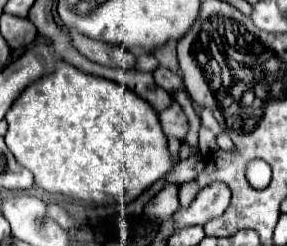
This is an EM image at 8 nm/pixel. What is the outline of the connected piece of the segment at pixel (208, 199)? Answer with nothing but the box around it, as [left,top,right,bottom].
[172,182,230,228]

